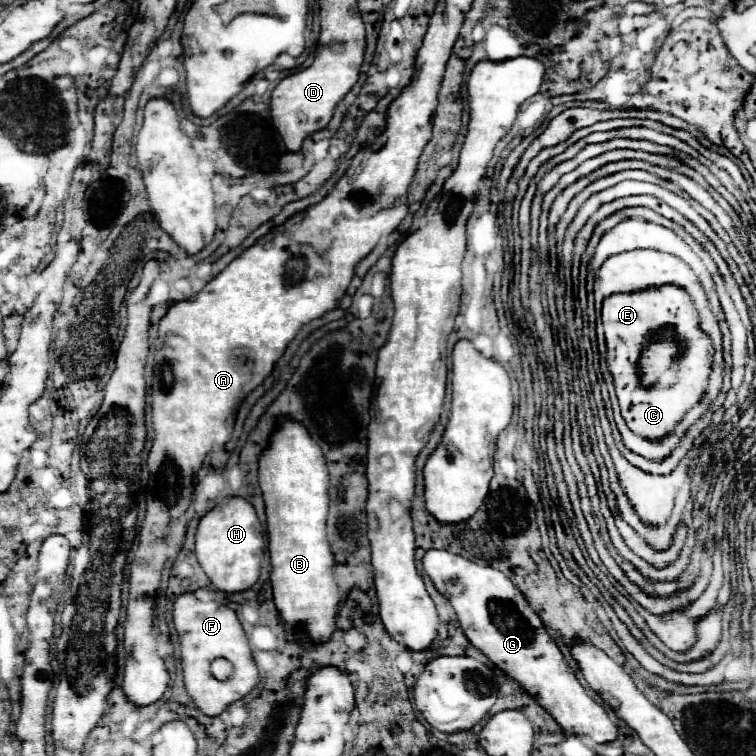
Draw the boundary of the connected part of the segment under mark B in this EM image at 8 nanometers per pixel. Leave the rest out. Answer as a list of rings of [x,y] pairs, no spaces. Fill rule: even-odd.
[[[281,421],[269,449],[259,459],[259,485],[267,509],[271,585],[275,605],[287,625],[303,623],[313,641],[329,639],[335,629],[339,591],[333,577],[333,553],[325,533],[329,507],[329,473],[321,447],[295,421]]]

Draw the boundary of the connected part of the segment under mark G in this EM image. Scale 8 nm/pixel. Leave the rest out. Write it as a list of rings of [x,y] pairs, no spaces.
[[[427,551],[423,567],[437,591],[445,595],[463,627],[467,639],[487,655],[499,669],[515,679],[535,701],[571,735],[589,735],[595,743],[617,739],[617,727],[607,711],[587,695],[565,661],[557,643],[553,643],[539,615],[529,607],[523,593],[493,567],[481,567],[449,551]]]

